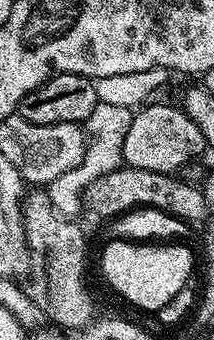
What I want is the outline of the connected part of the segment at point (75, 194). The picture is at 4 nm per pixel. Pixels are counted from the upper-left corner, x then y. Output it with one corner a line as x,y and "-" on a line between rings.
99,104
95,107
93,114
85,122
87,149
83,152
83,161
73,170
61,174
61,178
57,178
49,186
49,195
56,212
68,218
78,217
78,212
85,208
87,187
123,164
123,143
125,134
129,134
132,115
132,109
125,106

